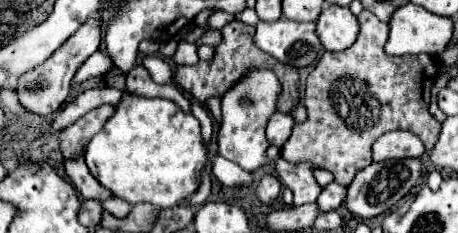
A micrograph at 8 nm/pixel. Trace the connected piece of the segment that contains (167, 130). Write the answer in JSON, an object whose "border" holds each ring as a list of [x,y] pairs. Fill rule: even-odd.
{"border":[[[118,68],[107,74],[106,83],[123,90],[123,98],[111,120],[95,134],[85,150],[91,174],[129,204],[153,204],[159,208],[179,206],[201,184],[201,170],[207,166],[207,146],[201,138],[199,120],[183,112],[173,100],[129,94],[126,75]]]}

